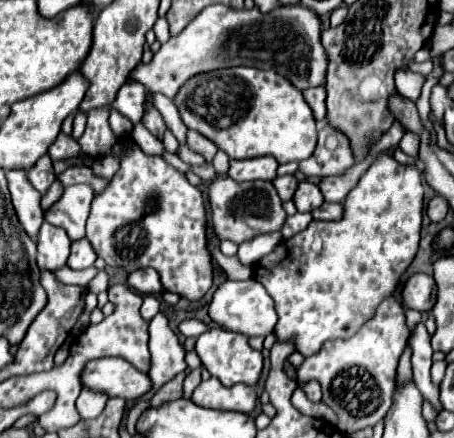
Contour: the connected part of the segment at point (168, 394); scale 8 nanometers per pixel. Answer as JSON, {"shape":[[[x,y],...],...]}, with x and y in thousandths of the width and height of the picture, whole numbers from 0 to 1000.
{"shape":[[[407,849],[390,854],[381,868],[372,868],[341,904],[337,904],[337,932],[350,932],[377,913],[399,909],[399,886],[403,886],[403,868],[407,868]]]}

